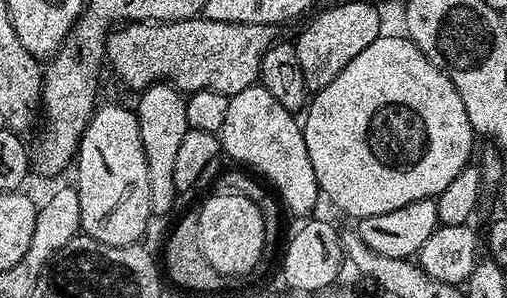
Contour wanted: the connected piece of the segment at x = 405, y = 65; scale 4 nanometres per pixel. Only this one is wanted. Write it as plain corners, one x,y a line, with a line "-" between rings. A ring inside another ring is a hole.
383,36
377,38
372,44
368,44
368,48
364,48
364,52
360,52
360,56
356,56
356,60
352,60
352,64
348,64
348,68
344,68
344,72
340,72
336,80
332,80
332,84
317,91
309,99
304,117
306,120
304,118
301,123
304,142
307,145
308,158
312,162
313,171
316,172
321,193
325,197
330,197
344,213
351,214
351,219
354,220
367,218
380,212
392,212
416,200
437,199
438,194
444,192
444,188
448,188
448,184
452,184
452,180
456,180
456,176
460,176
460,172
466,169
471,161
470,153
473,152
474,141
476,141
475,132
468,120
468,112
464,112
464,100
460,100
460,92
456,92
452,80
448,80
448,76
444,76
440,68
433,66
424,56
424,52
420,52
420,48
416,48
416,44
405,36
399,36
399,38

